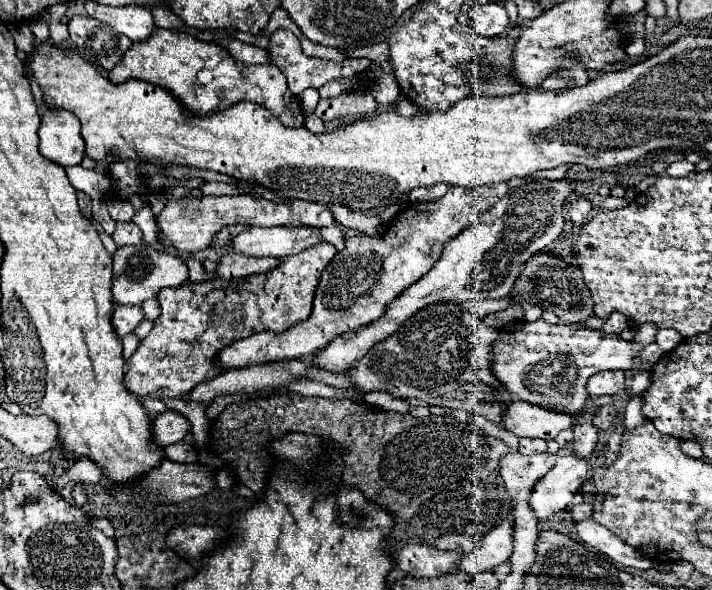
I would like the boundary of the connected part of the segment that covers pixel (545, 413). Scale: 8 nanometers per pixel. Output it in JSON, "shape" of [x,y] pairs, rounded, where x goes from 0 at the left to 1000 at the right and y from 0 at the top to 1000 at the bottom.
{"shape":[[[723,678],[718,681],[718,695],[712,695],[712,708],[706,708],[706,722],[729,742],[777,746],[788,729],[808,722],[808,705]]]}

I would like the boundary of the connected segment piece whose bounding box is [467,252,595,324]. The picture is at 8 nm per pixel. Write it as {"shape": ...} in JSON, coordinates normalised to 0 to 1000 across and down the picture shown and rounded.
{"shape":[[[754,427],[749,431],[737,447],[735,447],[735,461],[726,471],[723,485],[718,488],[715,502],[704,505],[704,508],[681,508],[681,512],[656,512],[656,525],[662,532],[667,532],[670,539],[681,539],[692,529],[709,525],[715,515],[721,515],[721,505],[732,498],[743,515],[757,519],[760,525],[774,525],[779,529],[782,539],[788,539],[788,546],[794,549],[816,549],[824,546],[827,539],[833,539],[833,505],[830,505],[830,492],[824,488],[822,475],[819,475],[819,461],[813,451],[802,451],[796,447],[788,434],[779,434],[774,427]]]}

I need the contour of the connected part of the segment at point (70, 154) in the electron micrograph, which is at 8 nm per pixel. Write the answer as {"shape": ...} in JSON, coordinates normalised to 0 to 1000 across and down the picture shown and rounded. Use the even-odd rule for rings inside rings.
{"shape":[[[66,180],[55,217],[55,254],[83,281],[105,281],[119,268],[114,207],[100,186]]]}

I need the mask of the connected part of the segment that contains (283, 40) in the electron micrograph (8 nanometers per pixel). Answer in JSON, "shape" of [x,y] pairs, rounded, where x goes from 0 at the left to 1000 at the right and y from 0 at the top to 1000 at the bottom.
{"shape":[[[389,51],[383,61],[381,61],[381,75],[378,75],[378,92],[381,92],[381,102],[383,108],[403,129],[403,142],[406,142],[406,153],[420,163],[426,153],[431,149],[451,149],[454,142],[459,142],[462,136],[473,136],[473,132],[507,132],[521,102],[518,98],[487,98],[485,105],[462,105],[462,102],[451,102],[451,98],[437,98],[437,95],[428,95],[428,88],[423,85],[423,71],[420,64],[406,54],[406,51]]]}

